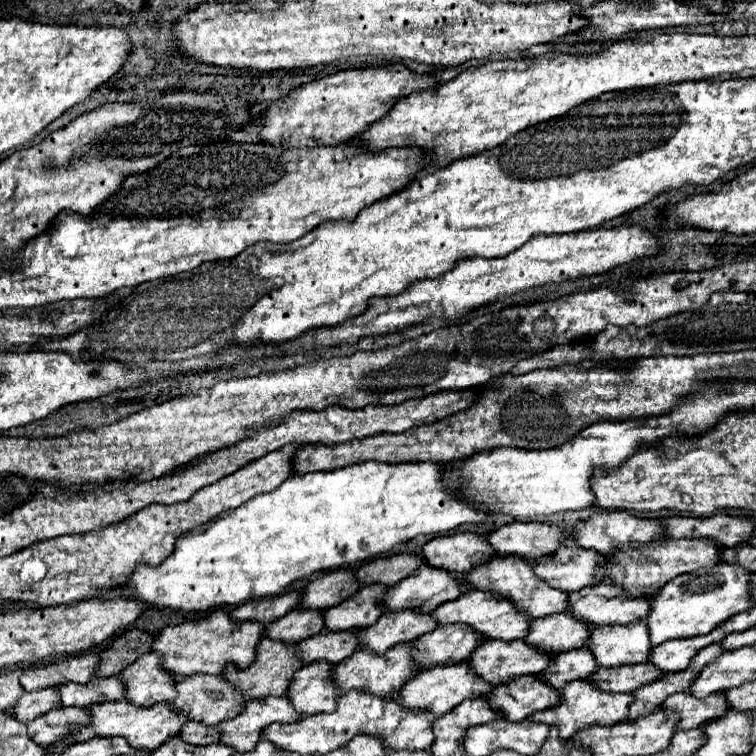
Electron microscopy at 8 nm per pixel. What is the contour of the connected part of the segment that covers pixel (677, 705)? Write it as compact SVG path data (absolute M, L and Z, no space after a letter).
M676 692L668 696L662 708L680 712L680 728L702 728L704 724L708 724L708 720L724 716L730 706L724 692L714 692L706 698L696 698L690 692Z

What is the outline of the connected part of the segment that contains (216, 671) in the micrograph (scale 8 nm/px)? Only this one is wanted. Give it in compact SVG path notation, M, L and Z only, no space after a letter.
M224 608L214 610L208 618L196 620L196 622L184 622L178 626L168 626L158 632L156 644L152 644L154 652L162 654L164 668L180 674L210 674L210 676L222 676L228 664L234 664L236 668L248 668L248 664L254 662L258 642L264 636L264 626L252 620L234 620L230 618L230 612Z

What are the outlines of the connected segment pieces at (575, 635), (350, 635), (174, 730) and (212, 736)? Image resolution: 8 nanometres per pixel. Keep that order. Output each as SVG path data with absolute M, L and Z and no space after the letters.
M560 612L546 618L532 620L530 632L524 640L534 648L540 648L548 654L568 652L572 648L582 648L590 640L592 624L578 620L572 612Z
M324 630L316 636L310 636L308 640L302 640L298 646L302 650L304 664L318 660L338 664L358 648L358 630L342 630L342 632Z
M114 700L114 702L94 704L90 712L94 716L94 722L92 722L94 734L124 736L128 742L132 742L134 748L146 748L146 750L156 750L166 740L178 736L180 728L188 722L168 702L158 702L154 706L136 706L128 700Z
M190 720L184 728L182 728L182 740L196 744L196 746L206 746L206 744L214 744L220 742L220 732L216 730L216 726L208 726L208 724L200 724L196 720Z

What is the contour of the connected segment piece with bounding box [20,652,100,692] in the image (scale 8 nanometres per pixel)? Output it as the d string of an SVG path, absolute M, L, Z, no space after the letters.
M90 652L84 656L72 656L68 660L54 660L52 664L38 664L22 672L20 684L30 690L40 690L46 686L60 686L66 682L88 684L96 678L100 666L100 654Z

